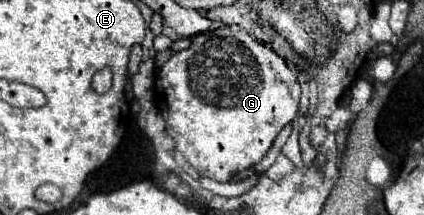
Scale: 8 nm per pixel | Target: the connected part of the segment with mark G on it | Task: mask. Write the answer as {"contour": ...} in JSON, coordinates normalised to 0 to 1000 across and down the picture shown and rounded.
{"contour":[[[557,112],[458,167],[443,233],[406,251],[406,270],[382,298],[373,372],[396,484],[392,614],[410,642],[415,698],[434,716],[472,819],[519,847],[538,847],[552,809],[604,772],[637,698],[656,614],[698,549],[708,493],[708,391],[670,270]]]}

